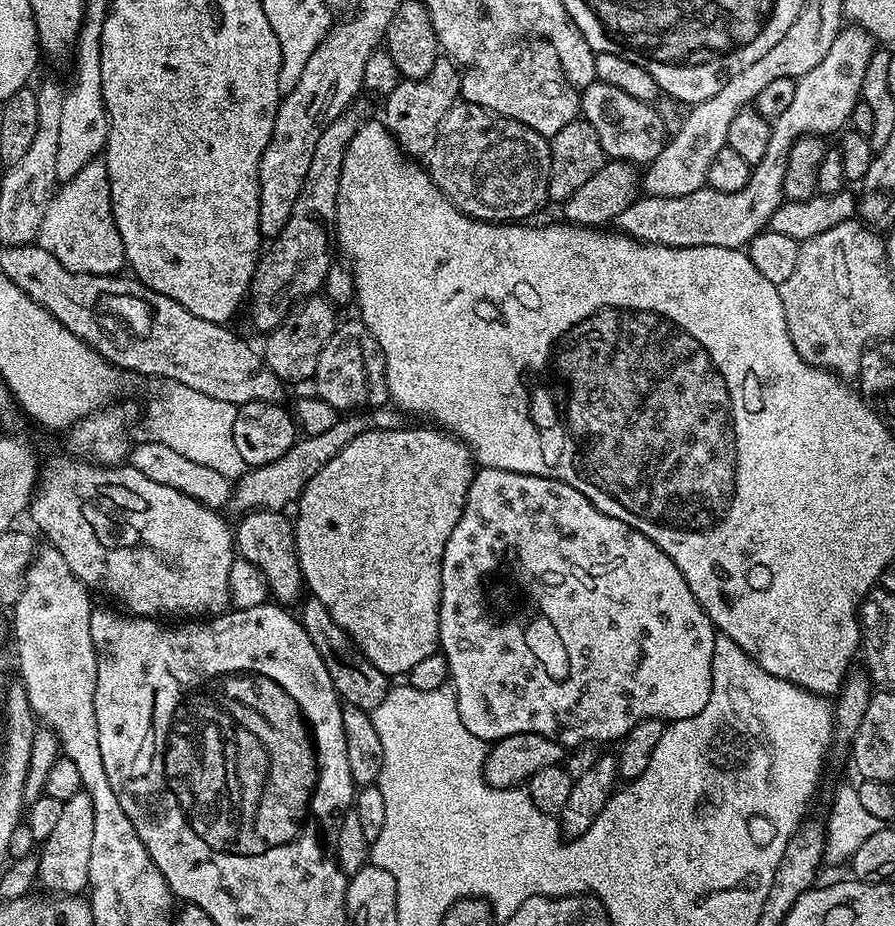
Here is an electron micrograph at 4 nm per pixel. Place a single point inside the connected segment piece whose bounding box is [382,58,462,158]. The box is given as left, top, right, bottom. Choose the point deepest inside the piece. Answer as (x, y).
(413, 111)

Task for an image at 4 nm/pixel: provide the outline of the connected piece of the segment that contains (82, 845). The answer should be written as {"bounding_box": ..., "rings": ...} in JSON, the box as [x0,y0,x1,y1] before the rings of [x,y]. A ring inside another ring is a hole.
{"bounding_box":[38,790,94,894],"rings":[[[82,790],[74,794],[74,798],[64,801],[62,815],[54,831],[50,833],[50,838],[42,842],[41,848],[44,849],[40,848],[38,852],[40,858],[39,887],[52,894],[83,893],[88,886],[92,839],[94,839],[94,802],[90,802],[90,794]]]}

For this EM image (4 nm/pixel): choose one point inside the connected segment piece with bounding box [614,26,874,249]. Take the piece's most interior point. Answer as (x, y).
(823, 100)

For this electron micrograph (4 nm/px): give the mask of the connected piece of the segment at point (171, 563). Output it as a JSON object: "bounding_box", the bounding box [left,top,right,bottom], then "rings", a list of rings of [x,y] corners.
{"bounding_box":[30,456,234,618],"rings":[[[56,456],[48,465],[41,467],[38,472],[38,483],[32,494],[30,505],[30,517],[40,527],[40,532],[45,536],[47,543],[66,558],[66,566],[70,566],[73,574],[84,583],[89,590],[96,588],[113,596],[117,605],[123,606],[131,615],[151,616],[153,618],[172,618],[168,616],[180,616],[176,618],[211,618],[220,613],[229,611],[232,595],[230,594],[230,570],[234,559],[234,532],[223,520],[221,513],[215,508],[208,508],[202,502],[190,498],[190,494],[182,494],[182,490],[174,490],[174,486],[158,486],[151,478],[146,478],[137,468],[131,466],[105,466],[95,462],[89,462],[84,458],[68,456]]]}

